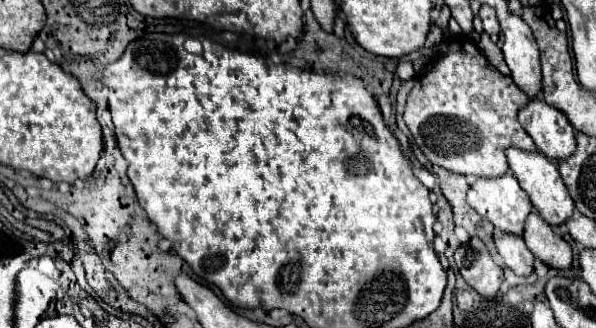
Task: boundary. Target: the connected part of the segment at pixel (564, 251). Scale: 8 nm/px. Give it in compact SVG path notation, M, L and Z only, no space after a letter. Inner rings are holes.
M532 210L524 224L522 234L530 252L552 268L570 268L572 264L572 248L570 244L554 232L554 228L536 212Z

